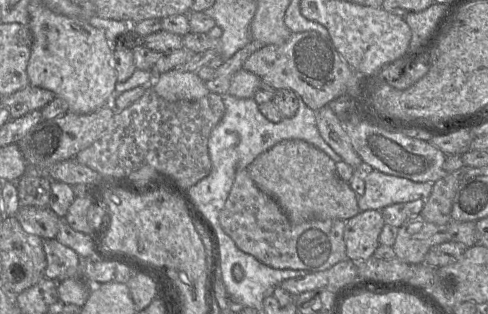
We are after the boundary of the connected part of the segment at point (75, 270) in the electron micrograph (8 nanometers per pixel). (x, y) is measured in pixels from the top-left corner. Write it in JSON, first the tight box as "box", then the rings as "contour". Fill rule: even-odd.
{"box":[43,239,82,282],"contour":[[[44,239],[43,251],[46,258],[45,278],[61,282],[81,277],[82,259],[74,250],[56,239]]]}

